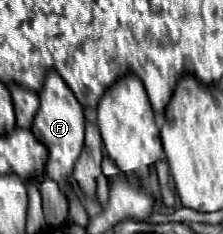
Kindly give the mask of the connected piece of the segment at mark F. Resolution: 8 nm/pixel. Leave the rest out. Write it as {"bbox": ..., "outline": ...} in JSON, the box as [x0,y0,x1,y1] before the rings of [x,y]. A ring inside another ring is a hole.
{"bbox":[32,71,84,181],"outline":[[[48,71],[44,89],[38,93],[40,95],[40,109],[36,113],[32,133],[38,137],[40,143],[48,147],[48,163],[46,163],[46,175],[54,181],[64,181],[70,173],[72,167],[82,151],[84,145],[84,107],[78,103],[74,97],[72,89],[56,75],[56,71]]]}

